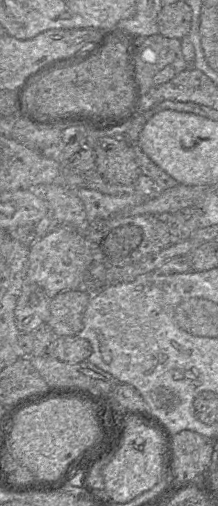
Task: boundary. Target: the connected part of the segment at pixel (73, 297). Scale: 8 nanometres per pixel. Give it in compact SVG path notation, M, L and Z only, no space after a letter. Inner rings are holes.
M64 291L54 296L46 323L58 337L76 336L83 329L83 316L92 294Z

